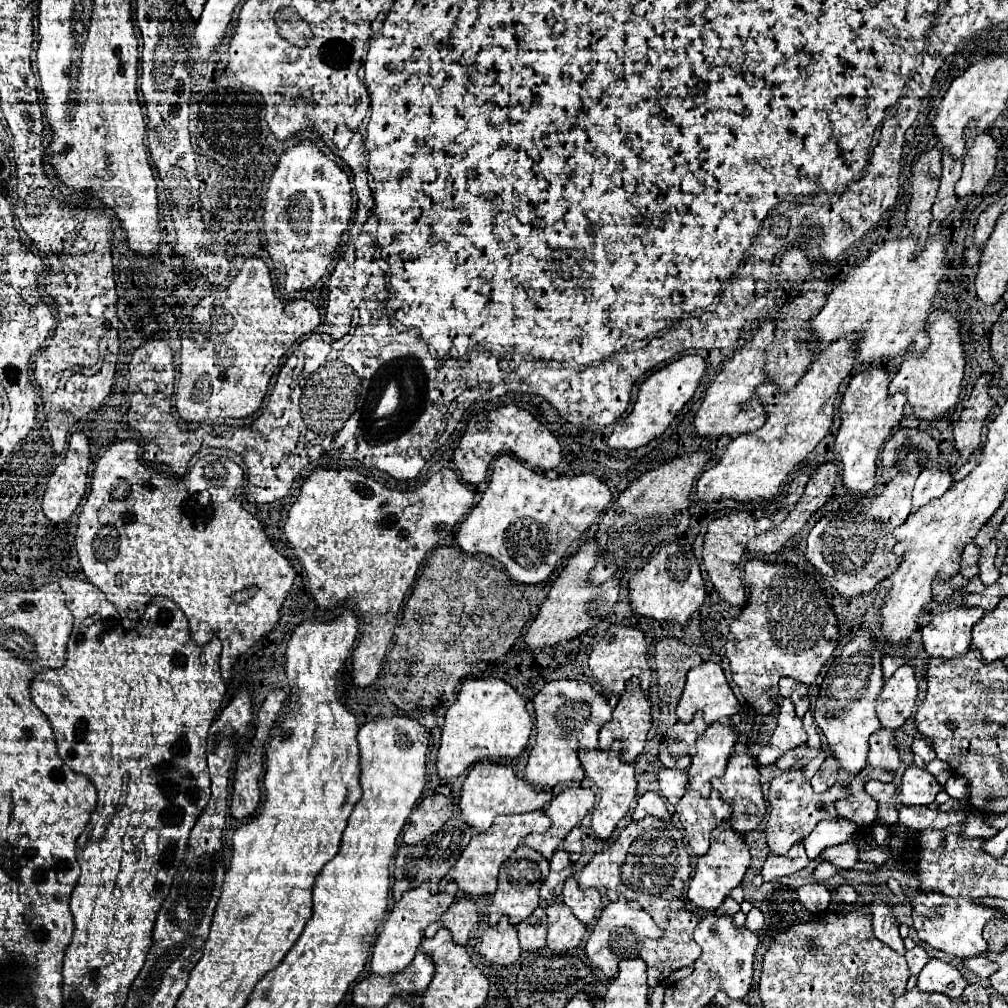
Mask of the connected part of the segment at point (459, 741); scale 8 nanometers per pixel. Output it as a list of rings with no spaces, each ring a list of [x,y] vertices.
[[[494,677],[468,679],[444,717],[440,751],[436,761],[438,775],[444,779],[454,779],[466,773],[480,759],[514,759],[526,749],[530,733],[532,717],[526,711],[524,699],[516,693],[510,683]]]

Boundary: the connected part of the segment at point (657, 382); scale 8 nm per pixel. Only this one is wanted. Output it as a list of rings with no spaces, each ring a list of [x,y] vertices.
[[[684,355],[678,361],[652,373],[638,387],[638,397],[636,397],[632,413],[622,423],[616,423],[608,439],[608,445],[612,449],[638,449],[650,443],[652,439],[660,437],[668,429],[668,425],[674,421],[674,417],[684,409],[684,405],[692,399],[704,373],[706,373],[706,363],[698,355]]]

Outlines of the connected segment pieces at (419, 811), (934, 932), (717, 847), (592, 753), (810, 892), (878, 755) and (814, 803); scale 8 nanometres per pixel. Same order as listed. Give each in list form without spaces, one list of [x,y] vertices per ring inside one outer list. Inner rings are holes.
[[[430,795],[422,799],[422,803],[414,807],[406,821],[406,827],[402,829],[404,843],[414,845],[424,837],[436,833],[448,821],[448,817],[452,817],[452,811],[454,803],[444,795]]]
[[[944,897],[944,905],[938,905],[938,907],[926,907],[918,903],[912,909],[912,917],[914,917],[914,929],[918,937],[924,943],[928,943],[932,949],[940,949],[944,953],[958,955],[958,957],[976,957],[976,955],[988,953],[988,943],[982,937],[984,925],[992,919],[1006,919],[1006,913],[980,905],[978,901],[972,901],[972,899]]]
[[[722,821],[712,831],[708,853],[698,859],[696,873],[694,873],[690,887],[688,887],[690,901],[702,909],[710,909],[710,911],[718,909],[722,905],[722,901],[728,897],[728,893],[742,883],[748,867],[750,867],[750,851],[746,847],[742,835],[736,833],[728,821]]]
[[[622,741],[612,743],[612,747],[608,747],[608,749],[600,749],[600,747],[596,747],[596,749],[580,747],[578,749],[578,757],[586,769],[586,777],[592,779],[596,783],[596,787],[600,789],[600,799],[592,813],[592,831],[600,839],[608,839],[612,835],[612,831],[616,829],[618,821],[626,815],[630,801],[636,795],[636,769],[634,769],[634,763],[622,761],[622,749],[624,749]]]
[[[804,885],[798,889],[798,899],[808,911],[822,913],[828,909],[832,897],[824,885]]]
[[[878,729],[870,737],[870,755],[868,755],[870,765],[880,765],[886,769],[898,769],[900,757],[896,751],[896,741],[894,741],[894,729]]]
[[[790,769],[790,771],[776,775],[768,789],[768,817],[764,825],[766,843],[770,847],[770,853],[784,855],[790,851],[794,843],[802,843],[810,835],[810,831],[816,827],[816,823],[838,819],[834,803],[846,797],[848,787],[850,783],[836,783],[828,791],[816,795],[810,787],[810,781],[802,775],[800,769]]]

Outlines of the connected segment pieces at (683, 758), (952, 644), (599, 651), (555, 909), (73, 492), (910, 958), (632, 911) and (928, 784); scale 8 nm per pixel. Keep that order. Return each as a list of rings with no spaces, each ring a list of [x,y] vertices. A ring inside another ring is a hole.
[[[696,713],[690,723],[678,721],[674,727],[670,727],[660,743],[658,759],[662,761],[662,765],[670,769],[686,769],[696,753],[694,743],[702,737],[706,727],[708,725],[700,717],[700,713]]]
[[[958,607],[934,615],[932,623],[922,629],[924,649],[930,657],[956,659],[970,649],[972,627],[984,615],[978,607]]]
[[[612,625],[590,653],[590,661],[588,661],[590,671],[594,673],[598,683],[604,687],[604,691],[610,691],[610,693],[622,693],[624,683],[634,675],[640,677],[642,689],[650,689],[650,679],[652,679],[650,673],[652,671],[648,667],[646,649],[648,649],[646,637],[640,629],[624,627],[624,625]]]
[[[564,903],[550,905],[546,913],[548,913],[548,947],[554,951],[568,951],[578,947],[586,933],[586,925],[580,923]]]
[[[74,433],[68,441],[68,451],[64,455],[64,461],[56,467],[56,471],[52,473],[46,493],[44,493],[44,515],[52,521],[52,523],[64,523],[70,519],[70,515],[76,511],[76,507],[80,505],[80,501],[86,495],[86,473],[88,473],[88,465],[90,465],[90,443],[86,439],[84,433]]]
[[[914,947],[914,949],[910,949],[910,951],[906,951],[906,961],[908,961],[908,967],[910,967],[910,971],[914,973],[914,975],[918,975],[920,971],[922,971],[922,967],[930,961],[930,957],[928,957],[928,953],[922,949],[922,947]]]
[[[620,897],[618,901],[608,903],[602,909],[602,915],[600,915],[600,919],[598,919],[594,931],[590,933],[588,943],[586,943],[586,955],[594,967],[602,969],[608,977],[616,977],[618,963],[622,959],[638,957],[642,943],[648,935],[656,935],[656,939],[660,939],[662,931],[636,901],[628,901],[626,897]]]
[[[912,765],[906,769],[902,777],[898,801],[908,807],[910,805],[932,805],[940,789],[942,785],[936,781],[934,775],[930,775],[926,769]]]

